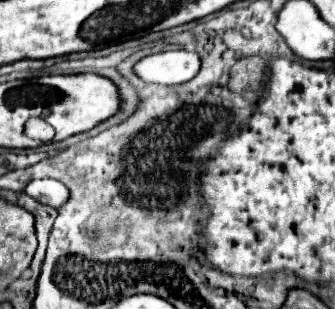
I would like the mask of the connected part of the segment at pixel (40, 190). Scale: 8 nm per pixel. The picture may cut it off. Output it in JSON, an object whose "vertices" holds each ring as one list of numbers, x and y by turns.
{"vertices":[[40,179,40,181,32,181,28,183,28,187,24,189,30,197,34,197,36,201,50,205,50,207,62,207,68,201,70,191,62,187,60,181,56,179]]}

